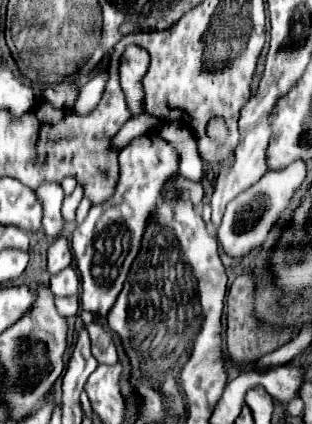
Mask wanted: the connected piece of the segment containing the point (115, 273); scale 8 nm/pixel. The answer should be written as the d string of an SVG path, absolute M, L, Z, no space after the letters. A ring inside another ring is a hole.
M158 132L142 134L128 142L118 152L118 184L114 196L102 204L94 204L84 220L72 234L72 250L76 268L82 278L82 308L104 318L116 302L132 260L140 250L142 232L150 218L162 186L180 174L180 154L176 146L164 140Z

